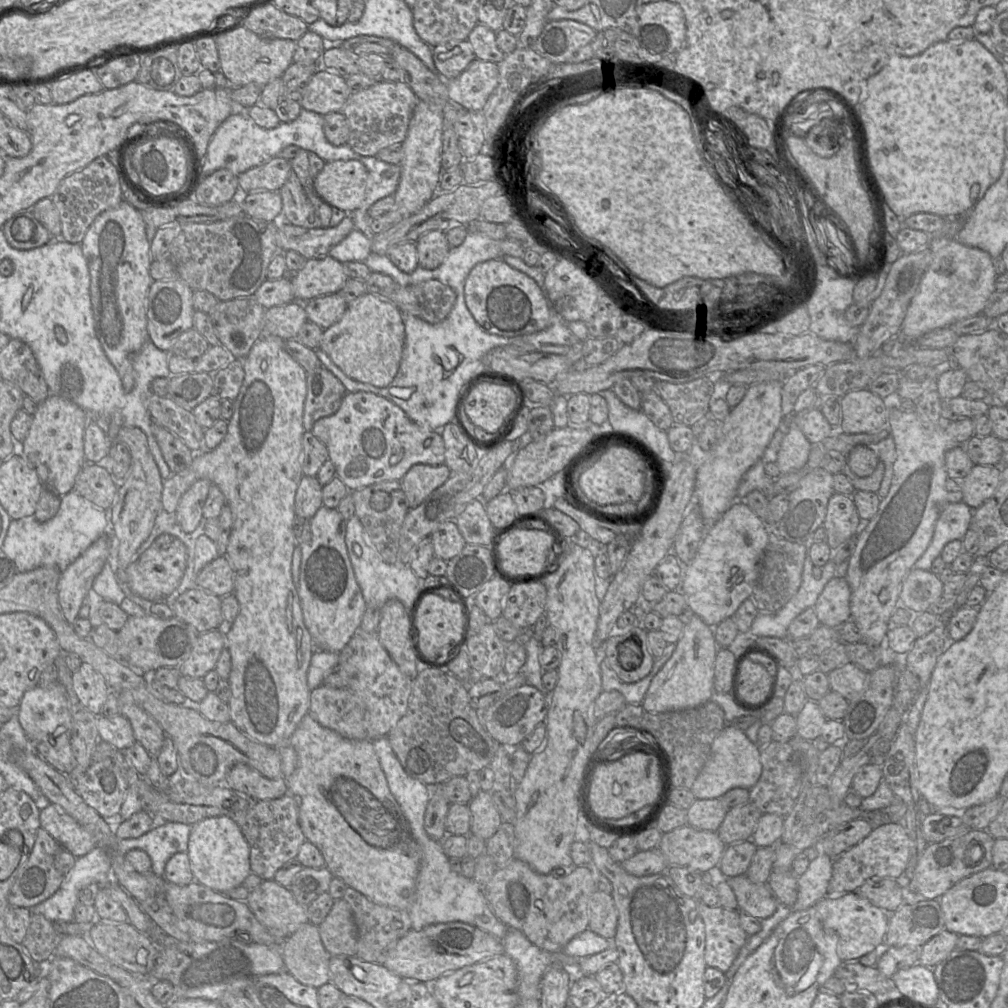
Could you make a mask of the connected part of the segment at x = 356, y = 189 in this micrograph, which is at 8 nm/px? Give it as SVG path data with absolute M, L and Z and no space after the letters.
M358 160L326 162L314 179L317 195L347 213L361 207L367 193L368 170Z

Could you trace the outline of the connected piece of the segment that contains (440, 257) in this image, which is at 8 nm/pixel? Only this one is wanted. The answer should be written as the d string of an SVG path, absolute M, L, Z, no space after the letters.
M433 230L416 241L418 266L433 270L439 267L450 251L444 231Z

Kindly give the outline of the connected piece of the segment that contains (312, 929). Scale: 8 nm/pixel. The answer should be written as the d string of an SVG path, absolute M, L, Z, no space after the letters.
M305 923L280 942L285 971L298 982L316 989L330 982L332 955L323 946L318 926Z

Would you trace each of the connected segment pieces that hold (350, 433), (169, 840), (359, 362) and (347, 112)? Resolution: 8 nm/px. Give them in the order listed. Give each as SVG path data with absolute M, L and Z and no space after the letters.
M348 392L337 412L318 419L311 432L325 444L329 460L335 466L336 476L351 491L378 482L401 480L415 464L436 466L445 461L445 445L439 432L414 422L391 400L372 392Z
M157 822L149 832L138 838L117 839L115 837L115 849L122 855L125 855L132 849L144 850L152 861L151 872L156 876L162 877L169 859L176 853L187 852L190 831L191 825L188 824L179 822Z
M365 293L349 302L342 318L324 330L318 349L323 350L352 379L386 387L400 367L404 341L402 311L388 299Z
M378 81L364 90L353 92L341 112L349 124L347 145L361 156L375 156L380 150L401 144L419 99L403 81Z

